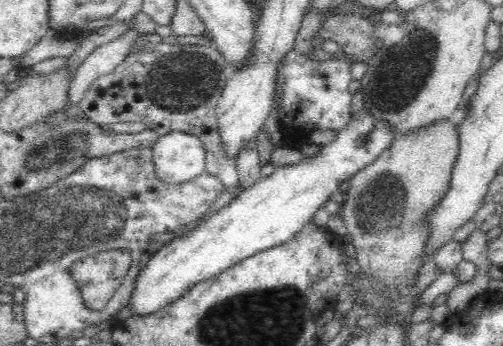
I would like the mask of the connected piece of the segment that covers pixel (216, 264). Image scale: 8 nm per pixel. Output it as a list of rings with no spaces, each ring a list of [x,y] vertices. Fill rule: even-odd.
[[[359,91],[352,95],[352,112],[353,117],[347,124],[347,129],[337,132],[337,137],[331,145],[323,145],[321,151],[313,157],[307,157],[305,161],[299,161],[295,165],[278,167],[269,177],[261,178],[249,188],[243,188],[236,199],[216,211],[212,217],[201,221],[199,226],[190,226],[186,233],[175,234],[171,241],[151,255],[149,261],[141,266],[127,303],[131,316],[140,318],[162,311],[166,305],[183,297],[191,287],[221,275],[238,261],[247,259],[255,253],[289,241],[297,231],[303,229],[303,226],[312,220],[317,209],[329,200],[329,195],[337,193],[337,183],[352,178],[355,173],[373,163],[394,141],[391,126],[387,122],[375,120],[375,116],[369,113],[369,110],[363,109],[362,94]]]

